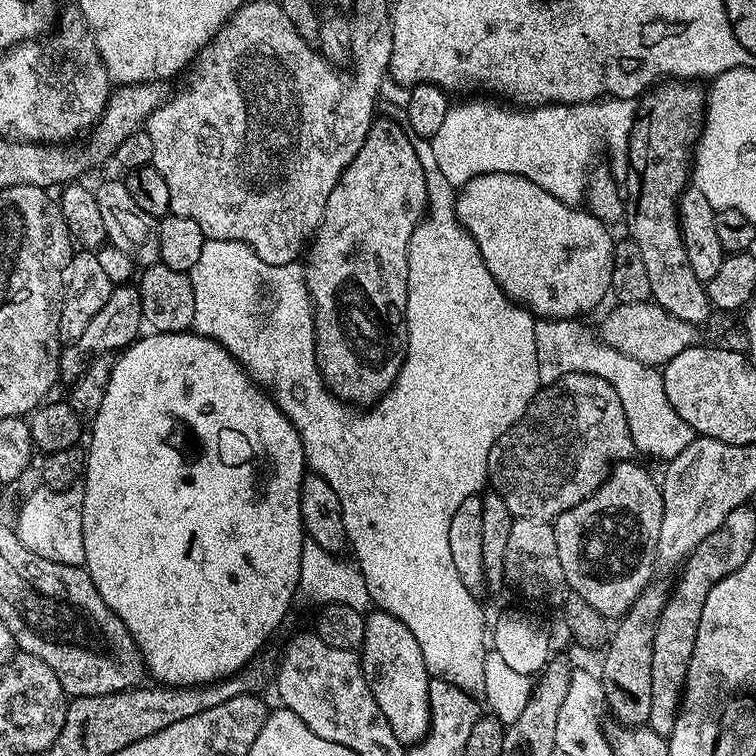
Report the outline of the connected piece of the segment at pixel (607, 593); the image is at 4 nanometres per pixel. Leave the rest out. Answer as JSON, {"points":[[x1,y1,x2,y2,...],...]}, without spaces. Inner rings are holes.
{"points":[[622,460,612,465,612,471,602,482,602,486,590,498,578,506,566,510,556,517,556,541,558,542,558,562,566,574,569,589,580,596,598,614,606,618,620,618,630,610,630,606,642,595,644,588,653,583,652,571,657,571,656,551,658,534,662,530,662,494,659,483,643,468,632,460]]}

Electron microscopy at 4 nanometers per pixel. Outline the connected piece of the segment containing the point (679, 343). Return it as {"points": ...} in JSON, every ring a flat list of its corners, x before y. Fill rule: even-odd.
{"points":[[654,302,642,304,617,303,616,309,600,324,599,339,616,351,620,351,638,362,653,366,669,364,682,350,697,343,697,329,682,318,672,316,665,308]]}

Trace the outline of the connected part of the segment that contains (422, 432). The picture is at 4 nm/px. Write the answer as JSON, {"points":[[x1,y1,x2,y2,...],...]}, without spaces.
{"points":[[416,138,412,140,412,146,418,163,424,171,428,202,426,211,421,220,416,223,416,229,412,231,412,237,408,243,410,363,401,370,392,388,381,400,377,400,367,410,357,410,345,404,337,396,333,396,331,390,324,384,323,378,320,377,320,367,316,357,316,317,312,311,312,299,308,296,308,287,304,281,304,269,299,263,274,266,262,262,262,258,258,258,258,254,254,254,254,250,250,250,250,246,242,242,205,239,202,254,198,257,198,262,194,262,190,273,194,286,192,328,195,335,204,336,208,340,217,340,250,373,257,385,270,394,271,398,276,401,276,405,282,410,282,414,286,414,288,421,296,427,304,443,307,467,315,475,322,476,326,482,330,482,330,490,338,494,350,552,352,548,353,554,351,555,354,557,356,567,364,575,368,592,372,595,372,604,377,609,389,612,394,618,398,618,408,627,410,634,414,634,422,650,422,658,428,667,429,677,445,680,468,693,480,694,483,693,486,682,484,612,480,609,481,601,472,596,470,590,466,590,466,586,462,586,462,578,458,578,458,569,454,567,454,558,450,558,450,518,454,518,454,510,458,510,458,506,462,506,466,498,477,495,485,487,483,484,486,484,488,480,488,455,494,442,498,442,498,438,502,438,502,434,506,434,506,430,510,430,510,426,514,426,522,418,522,414,526,414,530,402,542,387,538,376,537,351,534,342,537,317,533,316,528,309,514,304,511,298,500,289,498,282,494,282,490,270,486,270,482,262,482,254,474,238,462,227,460,219,456,217,454,186,446,182,442,170,438,170,432,141]]}

